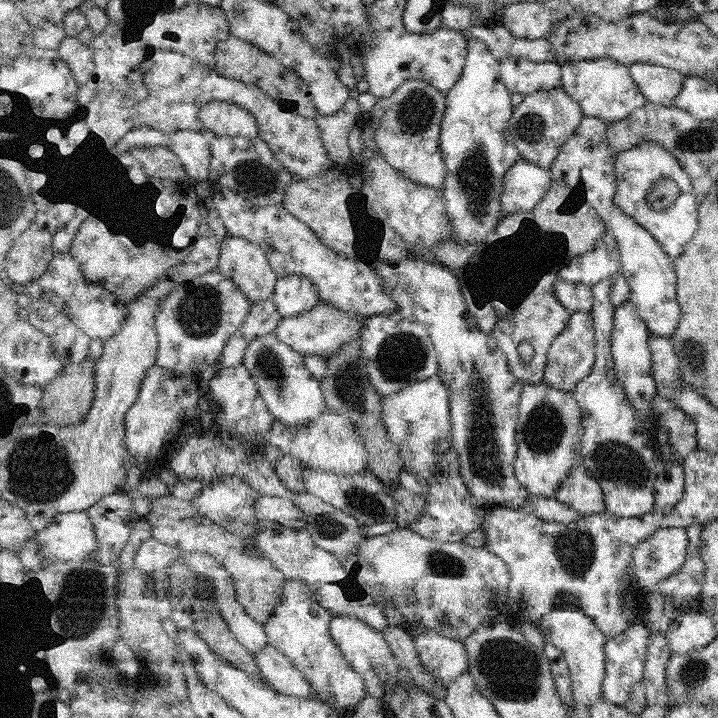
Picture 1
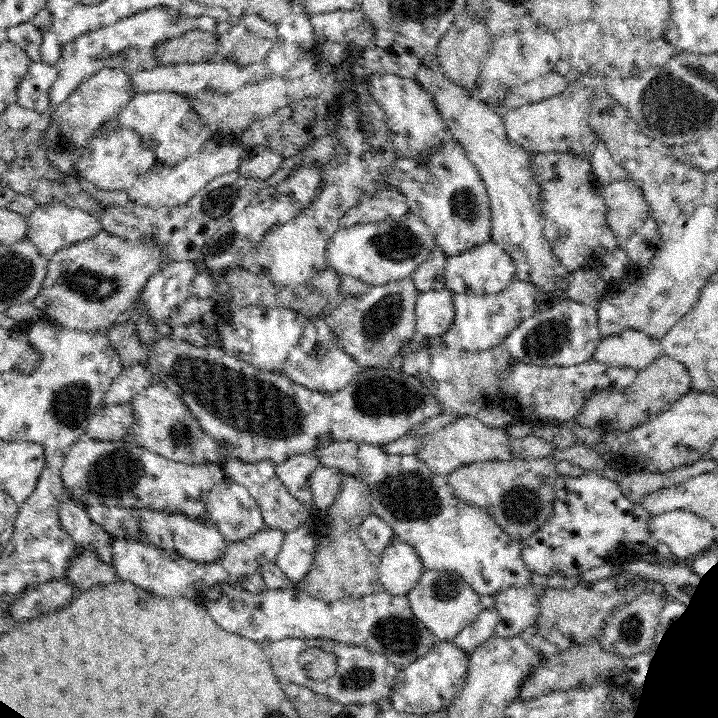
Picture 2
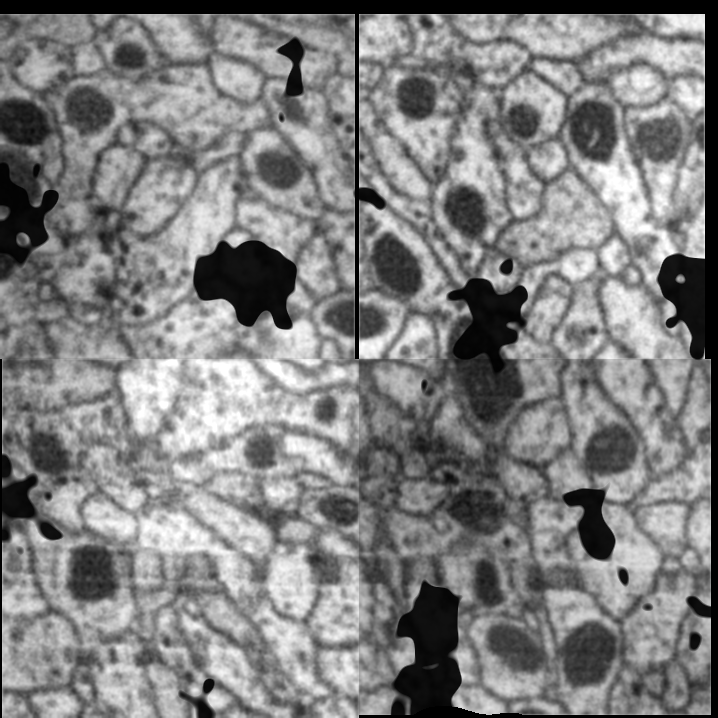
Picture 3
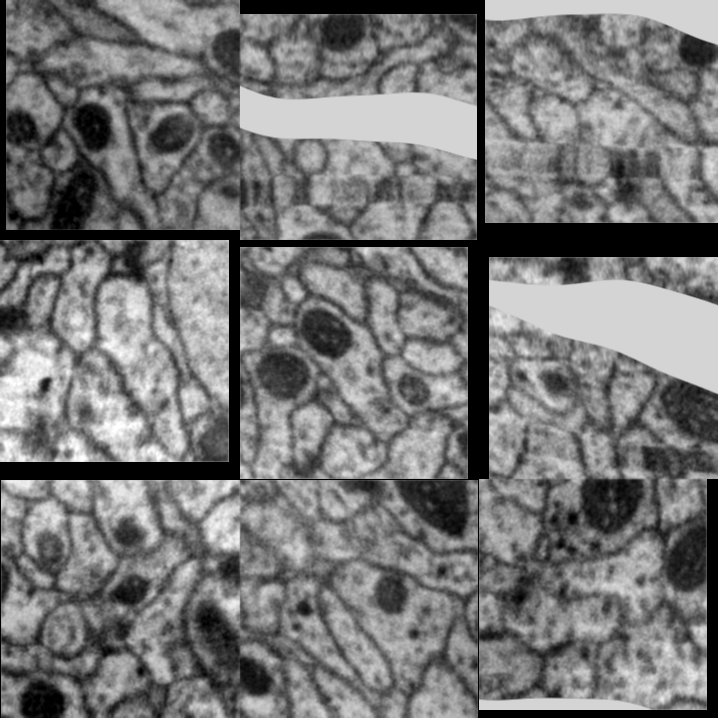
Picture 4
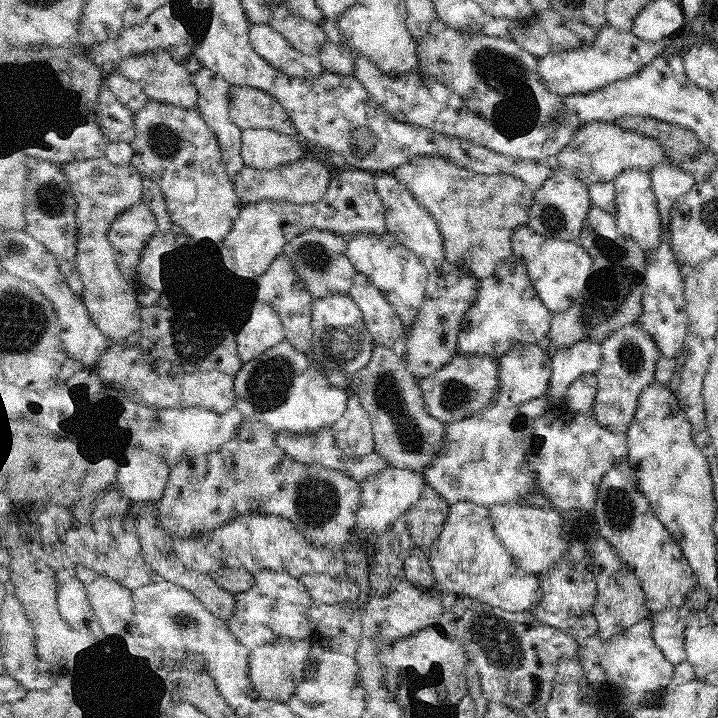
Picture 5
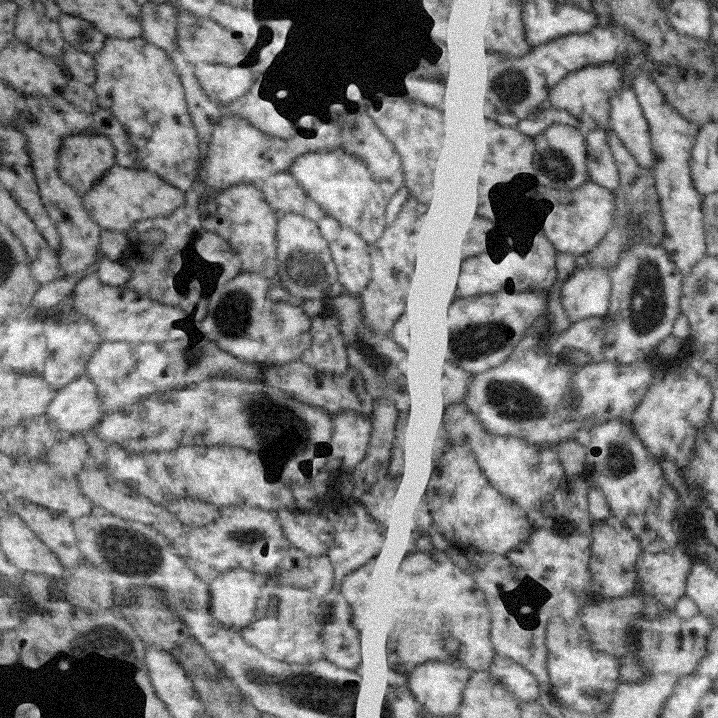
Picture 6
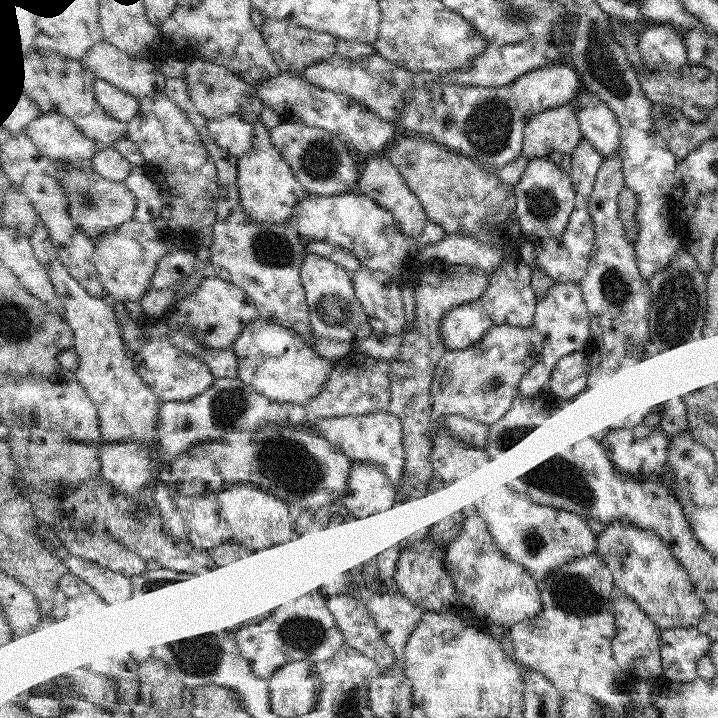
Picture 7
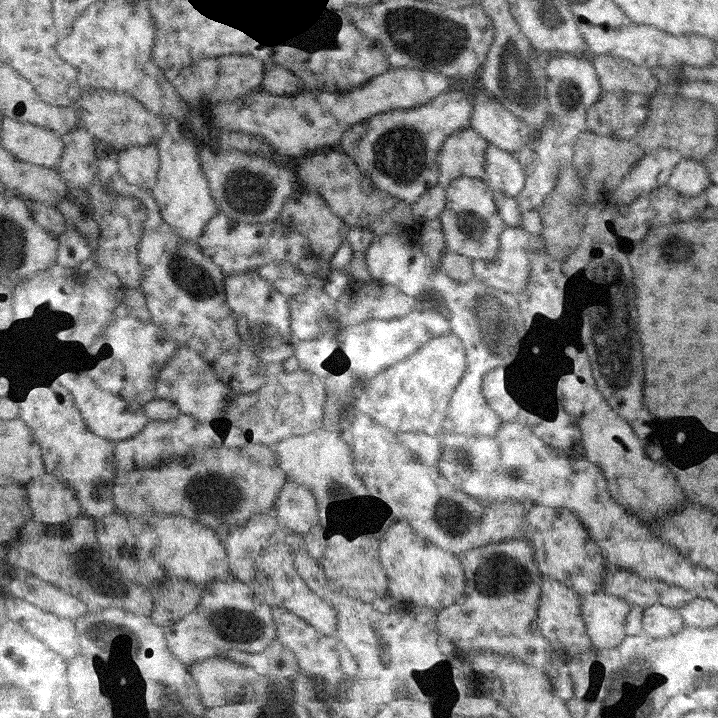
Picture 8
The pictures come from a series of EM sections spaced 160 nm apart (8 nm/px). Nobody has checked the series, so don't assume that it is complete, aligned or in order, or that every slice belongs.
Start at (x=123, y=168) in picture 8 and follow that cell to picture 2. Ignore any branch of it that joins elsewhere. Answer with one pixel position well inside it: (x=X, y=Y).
(x=634, y=351)

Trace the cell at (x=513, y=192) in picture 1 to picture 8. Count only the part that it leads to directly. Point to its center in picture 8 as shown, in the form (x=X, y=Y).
(x=504, y=171)

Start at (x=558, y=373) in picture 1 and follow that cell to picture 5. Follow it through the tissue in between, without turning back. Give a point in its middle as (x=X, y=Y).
(x=631, y=355)

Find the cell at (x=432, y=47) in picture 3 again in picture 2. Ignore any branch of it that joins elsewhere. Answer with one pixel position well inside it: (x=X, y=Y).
(x=516, y=609)

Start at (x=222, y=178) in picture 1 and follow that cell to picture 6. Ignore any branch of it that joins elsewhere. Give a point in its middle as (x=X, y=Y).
(x=285, y=194)

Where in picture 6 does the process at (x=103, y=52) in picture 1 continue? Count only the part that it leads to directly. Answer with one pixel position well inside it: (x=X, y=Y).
(x=113, y=10)

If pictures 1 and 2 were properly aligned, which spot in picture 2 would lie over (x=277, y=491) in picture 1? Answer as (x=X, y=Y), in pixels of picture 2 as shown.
(x=278, y=178)

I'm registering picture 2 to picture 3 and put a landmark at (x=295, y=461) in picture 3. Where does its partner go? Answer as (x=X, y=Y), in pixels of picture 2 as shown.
(x=277, y=191)

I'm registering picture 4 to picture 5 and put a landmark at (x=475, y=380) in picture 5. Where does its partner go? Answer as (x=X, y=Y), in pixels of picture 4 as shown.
(x=191, y=548)

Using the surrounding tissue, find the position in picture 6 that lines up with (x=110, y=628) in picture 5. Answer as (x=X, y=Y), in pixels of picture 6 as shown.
(x=54, y=561)

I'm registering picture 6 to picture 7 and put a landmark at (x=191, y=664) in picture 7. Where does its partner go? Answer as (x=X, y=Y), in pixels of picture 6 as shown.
(x=123, y=564)

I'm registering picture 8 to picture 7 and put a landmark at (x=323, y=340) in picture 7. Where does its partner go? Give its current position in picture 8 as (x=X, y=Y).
(x=249, y=369)

